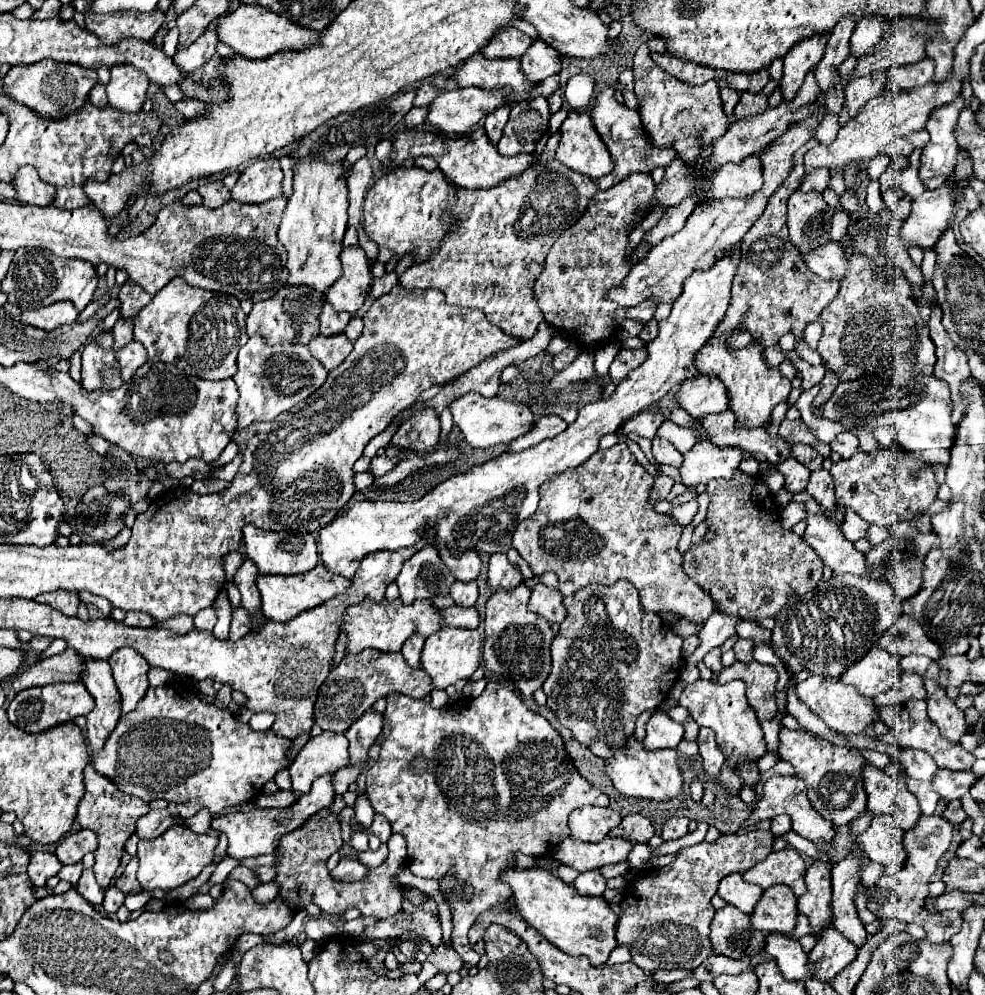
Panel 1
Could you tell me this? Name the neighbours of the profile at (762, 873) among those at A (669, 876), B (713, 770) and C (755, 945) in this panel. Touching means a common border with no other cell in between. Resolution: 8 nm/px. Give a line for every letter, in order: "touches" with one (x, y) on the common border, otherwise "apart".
A: touches (757, 863)
B: apart
C: apart

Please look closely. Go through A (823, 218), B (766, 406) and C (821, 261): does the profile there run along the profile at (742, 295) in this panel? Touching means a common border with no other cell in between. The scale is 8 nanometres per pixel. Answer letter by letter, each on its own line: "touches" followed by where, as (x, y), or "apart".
A: touches (787, 225)
B: touches (723, 332)
C: touches (815, 273)

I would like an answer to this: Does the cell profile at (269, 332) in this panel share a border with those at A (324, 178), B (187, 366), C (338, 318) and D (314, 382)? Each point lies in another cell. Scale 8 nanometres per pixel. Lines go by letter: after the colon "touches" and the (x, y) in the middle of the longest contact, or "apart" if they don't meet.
A: touches (307, 286)
B: touches (245, 326)
C: touches (319, 317)
D: touches (277, 343)

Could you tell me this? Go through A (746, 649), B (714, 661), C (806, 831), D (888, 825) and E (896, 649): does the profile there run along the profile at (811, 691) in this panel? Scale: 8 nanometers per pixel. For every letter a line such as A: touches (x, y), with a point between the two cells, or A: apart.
A: apart
B: apart
C: apart
D: apart
E: apart

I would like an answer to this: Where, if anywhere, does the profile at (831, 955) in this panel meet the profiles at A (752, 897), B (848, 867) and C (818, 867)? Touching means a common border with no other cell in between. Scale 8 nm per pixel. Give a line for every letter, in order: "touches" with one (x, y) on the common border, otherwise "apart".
A: apart
B: touches (844, 935)
C: touches (822, 930)

